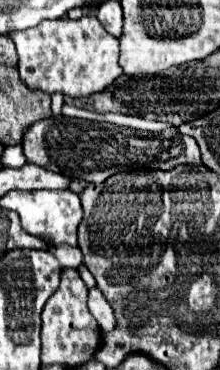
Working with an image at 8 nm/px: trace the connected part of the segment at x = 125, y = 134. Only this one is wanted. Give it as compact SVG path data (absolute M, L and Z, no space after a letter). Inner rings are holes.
M49 117L49 119L33 123L29 133L23 137L23 147L25 147L25 157L29 163L35 163L35 165L51 169L55 173L67 175L69 179L83 179L87 183L103 183L111 175L121 173L121 171L131 171L131 169L169 171L179 163L187 163L187 165L201 163L201 153L199 153L195 139L187 137L187 135L179 135L177 131L149 133L149 131L135 131L135 129L125 129L125 127L117 127L117 125L101 125L95 121L71 119L71 117L55 117L55 119Z

